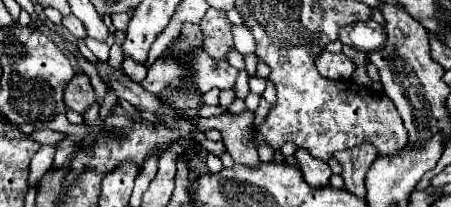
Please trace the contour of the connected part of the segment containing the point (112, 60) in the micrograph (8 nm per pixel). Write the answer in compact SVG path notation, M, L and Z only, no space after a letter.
M113 44L111 46L110 55L107 60L108 64L117 70L122 70L124 61L124 53L121 44Z

